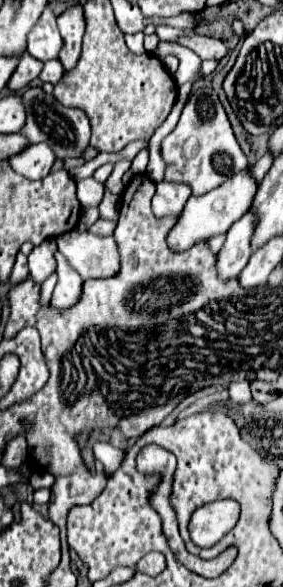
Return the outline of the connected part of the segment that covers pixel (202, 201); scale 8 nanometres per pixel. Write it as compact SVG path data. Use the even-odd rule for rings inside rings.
M241 170L239 174L229 178L223 186L219 186L203 196L191 196L185 204L185 212L181 212L179 222L171 228L171 232L167 236L171 250L183 252L199 240L209 240L211 236L225 234L231 228L231 224L235 224L251 208L255 192L257 192L257 180L253 178L253 174L249 170Z

